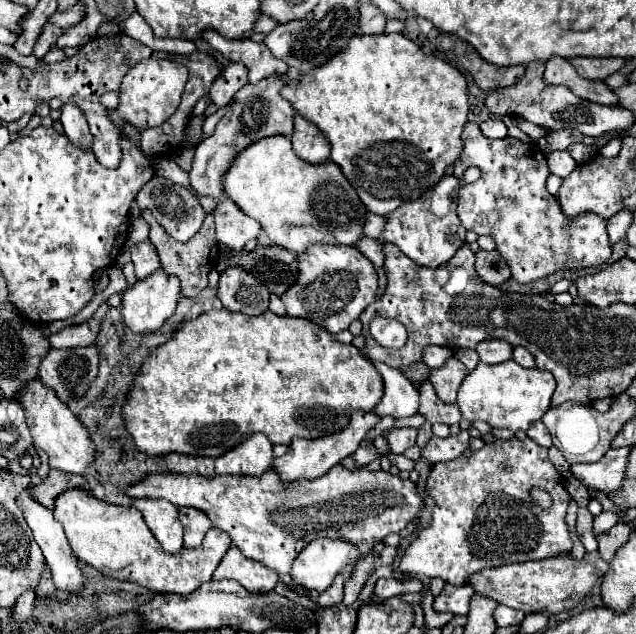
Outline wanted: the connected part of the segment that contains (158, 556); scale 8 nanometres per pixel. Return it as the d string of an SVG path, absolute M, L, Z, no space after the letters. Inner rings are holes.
M81 487L63 491L55 499L53 513L55 519L63 525L73 553L81 561L95 567L107 577L119 581L135 581L147 589L163 593L195 591L201 583L211 579L219 561L231 547L229 535L213 527L205 535L205 541L199 549L181 549L181 553L169 555L157 545L157 539L149 533L149 527L145 525L141 511L133 509L133 505L123 507L101 501Z

